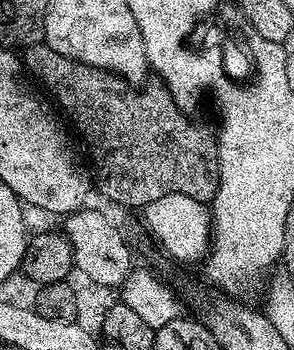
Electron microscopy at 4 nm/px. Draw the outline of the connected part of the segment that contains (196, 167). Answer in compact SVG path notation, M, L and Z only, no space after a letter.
M44 42L24 49L23 68L57 99L58 106L73 119L73 124L93 159L92 179L96 191L98 188L111 203L144 210L148 204L167 194L187 194L187 198L195 198L206 205L213 201L217 193L217 137L214 129L196 124L193 118L182 112L164 84L146 83L141 86L146 88L136 92L133 89L136 87L131 86L130 81L108 72L106 68L87 66L83 62L67 58L59 54L59 50L51 50L51 46Z

